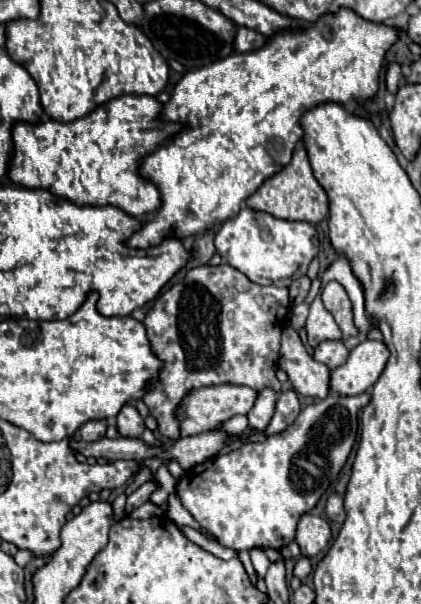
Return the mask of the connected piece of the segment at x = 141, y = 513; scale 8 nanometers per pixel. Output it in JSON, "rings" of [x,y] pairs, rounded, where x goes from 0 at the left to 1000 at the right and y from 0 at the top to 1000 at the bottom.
{"rings":[[[347,829],[342,836],[333,836],[333,839],[323,839],[314,849],[309,849],[309,856],[318,856],[318,859],[356,859],[356,856],[366,856],[366,853],[380,853],[380,839],[375,836],[366,836],[361,829]]]}

